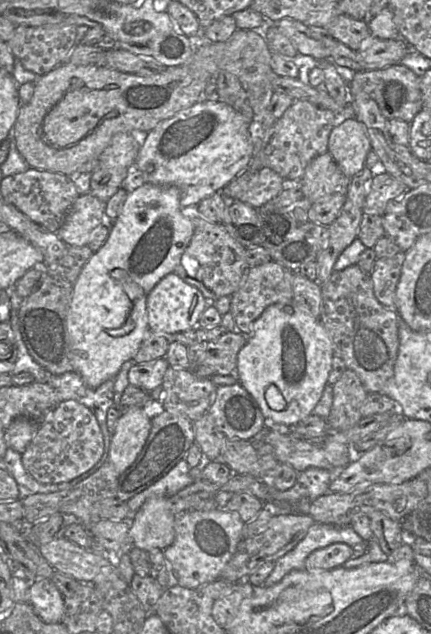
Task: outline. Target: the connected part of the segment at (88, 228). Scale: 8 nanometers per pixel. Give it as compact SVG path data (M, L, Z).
M90 194L79 195L57 230L57 236L67 246L85 246L101 224L112 226L105 213L105 202Z

